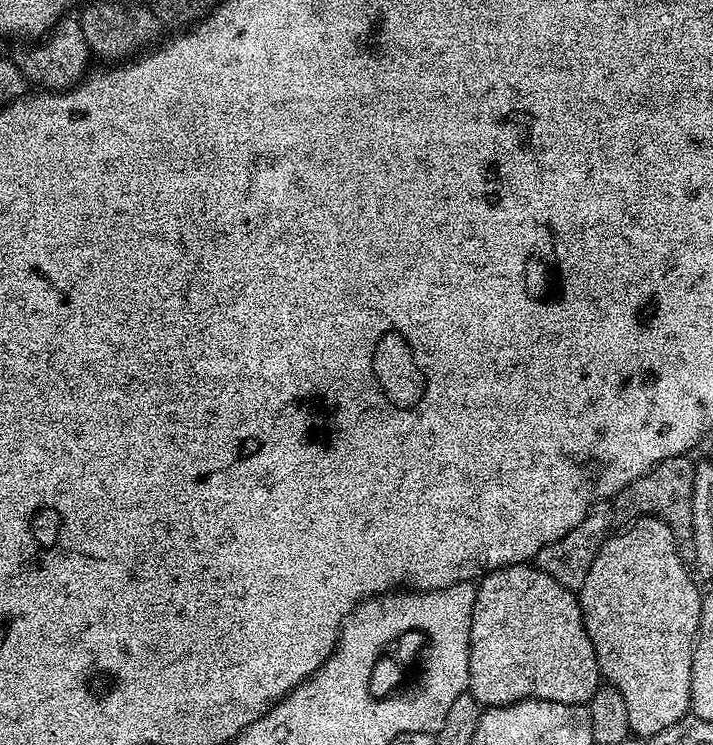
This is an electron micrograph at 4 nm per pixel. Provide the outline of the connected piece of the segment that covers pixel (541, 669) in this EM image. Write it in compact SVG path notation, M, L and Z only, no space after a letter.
M531 563L507 564L479 577L470 622L468 691L481 706L516 704L519 700L549 700L584 706L601 687L598 658L584 629L580 601L573 589L562 587L550 574Z

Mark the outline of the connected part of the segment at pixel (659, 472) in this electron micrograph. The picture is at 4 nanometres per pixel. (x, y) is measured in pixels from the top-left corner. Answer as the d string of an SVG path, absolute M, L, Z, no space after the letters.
M687 455L666 458L656 464L642 478L638 478L619 492L611 501L610 512L613 517L627 522L635 522L641 518L660 520L676 538L676 549L686 562L695 561L694 550L694 510L692 495L694 494L694 470L696 464L688 461Z

